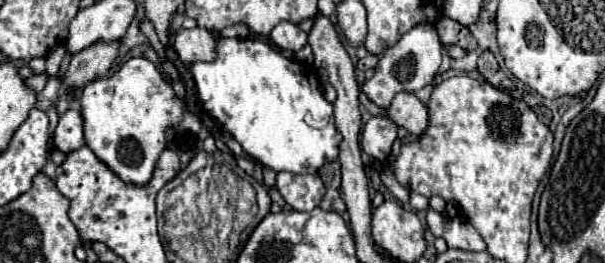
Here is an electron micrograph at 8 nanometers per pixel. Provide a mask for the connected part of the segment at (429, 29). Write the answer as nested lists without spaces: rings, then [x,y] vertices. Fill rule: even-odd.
[[[421,23],[421,25],[415,25],[409,33],[405,33],[405,37],[401,37],[401,41],[397,41],[395,47],[389,47],[389,51],[381,57],[381,61],[377,65],[377,77],[365,79],[359,85],[359,91],[365,93],[371,103],[375,103],[377,107],[387,111],[397,93],[417,91],[417,89],[425,87],[427,83],[431,83],[437,75],[439,65],[441,65],[439,35],[431,23]],[[421,61],[423,61],[423,67],[421,67]]]

